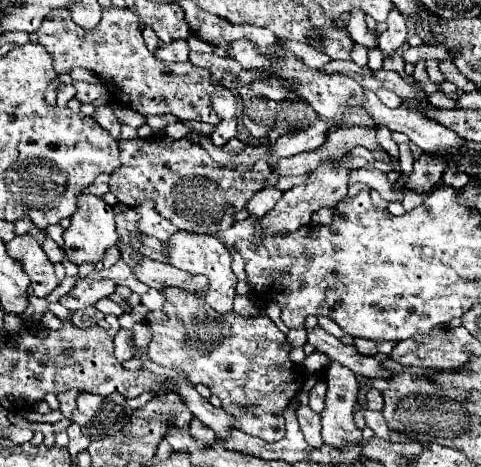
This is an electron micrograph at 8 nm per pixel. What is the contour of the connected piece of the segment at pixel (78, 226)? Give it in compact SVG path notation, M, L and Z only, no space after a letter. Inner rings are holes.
M92 194L78 196L78 210L70 220L72 220L70 228L64 232L64 252L72 264L76 266L98 264L104 258L106 250L116 246L118 234L114 224L114 212L112 212L112 206L108 206L102 198Z

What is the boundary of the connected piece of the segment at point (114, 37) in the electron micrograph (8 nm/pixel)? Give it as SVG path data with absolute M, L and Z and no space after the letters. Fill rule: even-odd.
M112 6L110 10L104 10L100 24L92 32L78 28L70 20L68 10L54 12L48 20L42 22L38 30L38 42L50 52L54 70L58 74L64 74L72 68L88 68L102 78L116 102L140 114L170 112L180 120L198 120L212 126L220 122L212 108L212 94L216 86L210 80L210 72L206 68L196 68L190 62L168 64L158 60L152 52L148 52L142 40L140 18L128 8Z

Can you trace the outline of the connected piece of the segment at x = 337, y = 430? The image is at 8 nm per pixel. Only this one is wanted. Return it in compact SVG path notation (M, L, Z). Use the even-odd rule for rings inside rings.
M330 362L324 368L324 380L328 384L326 408L322 410L324 444L346 446L350 442L360 442L362 432L354 422L354 406L360 384L354 372L338 362Z

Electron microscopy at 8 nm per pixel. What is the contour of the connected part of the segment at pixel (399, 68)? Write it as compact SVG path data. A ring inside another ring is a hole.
M405 42L397 51L395 51L390 57L383 60L383 68L386 70L393 70L402 75L404 72L405 62L402 58L402 52L410 47L408 42Z

